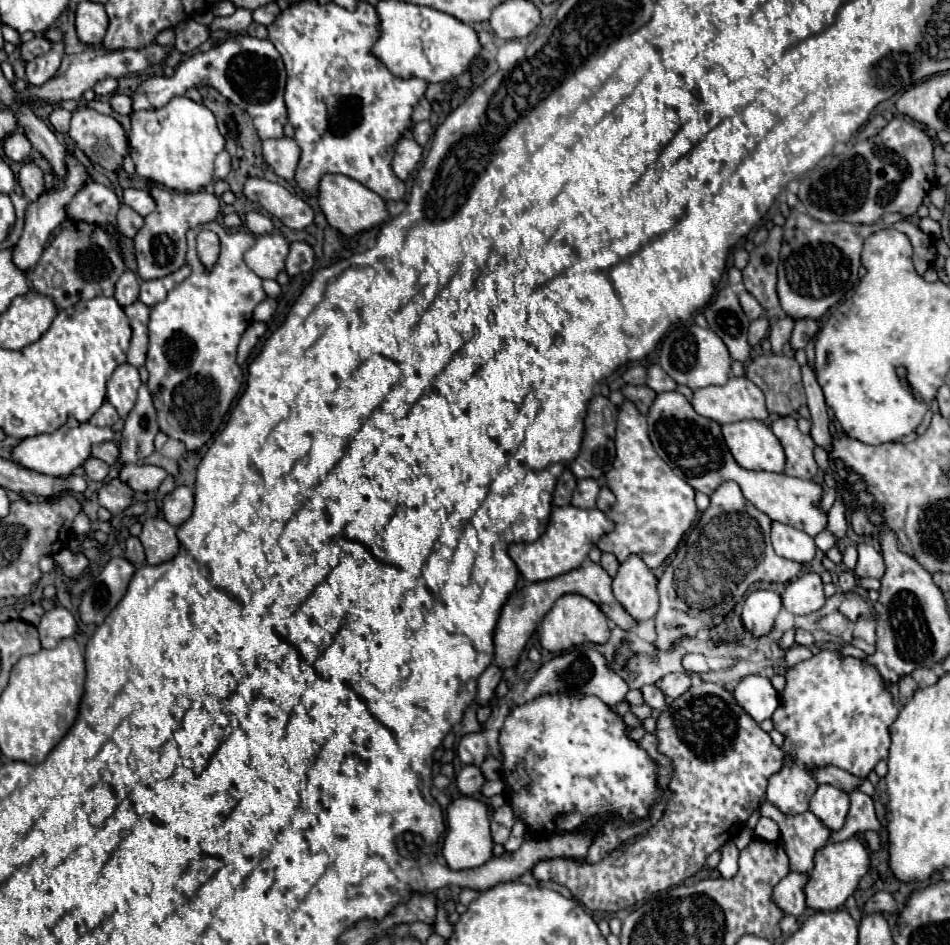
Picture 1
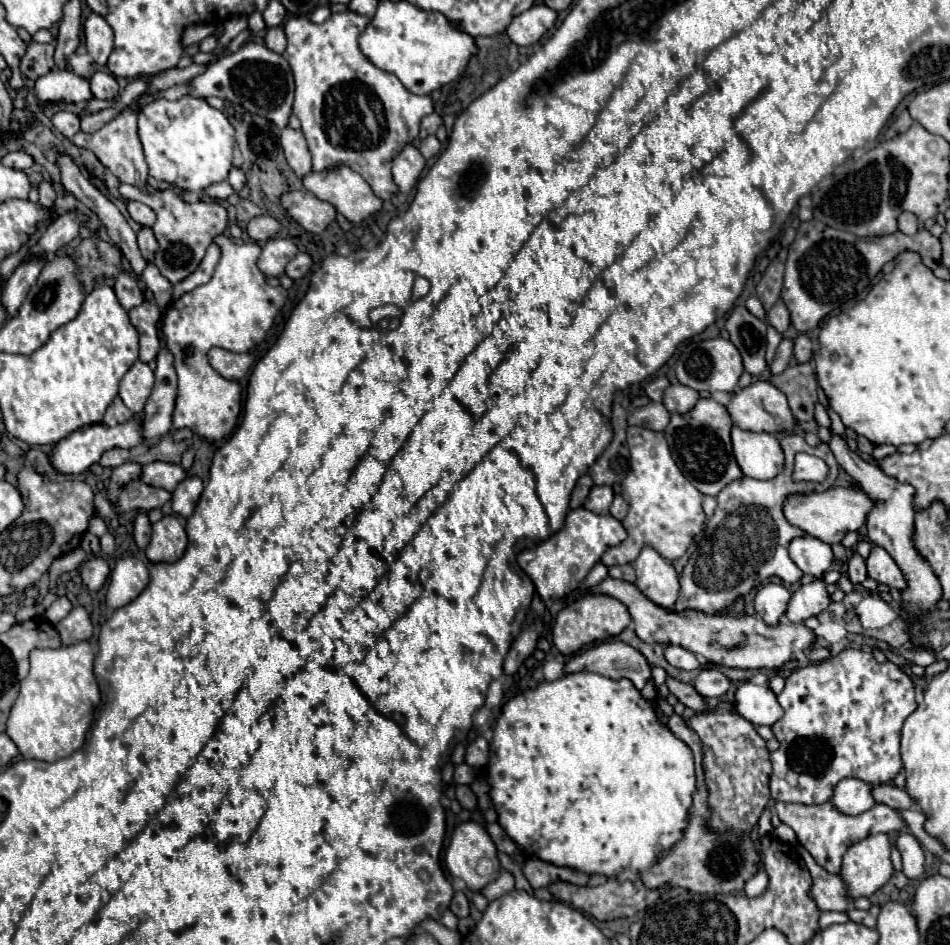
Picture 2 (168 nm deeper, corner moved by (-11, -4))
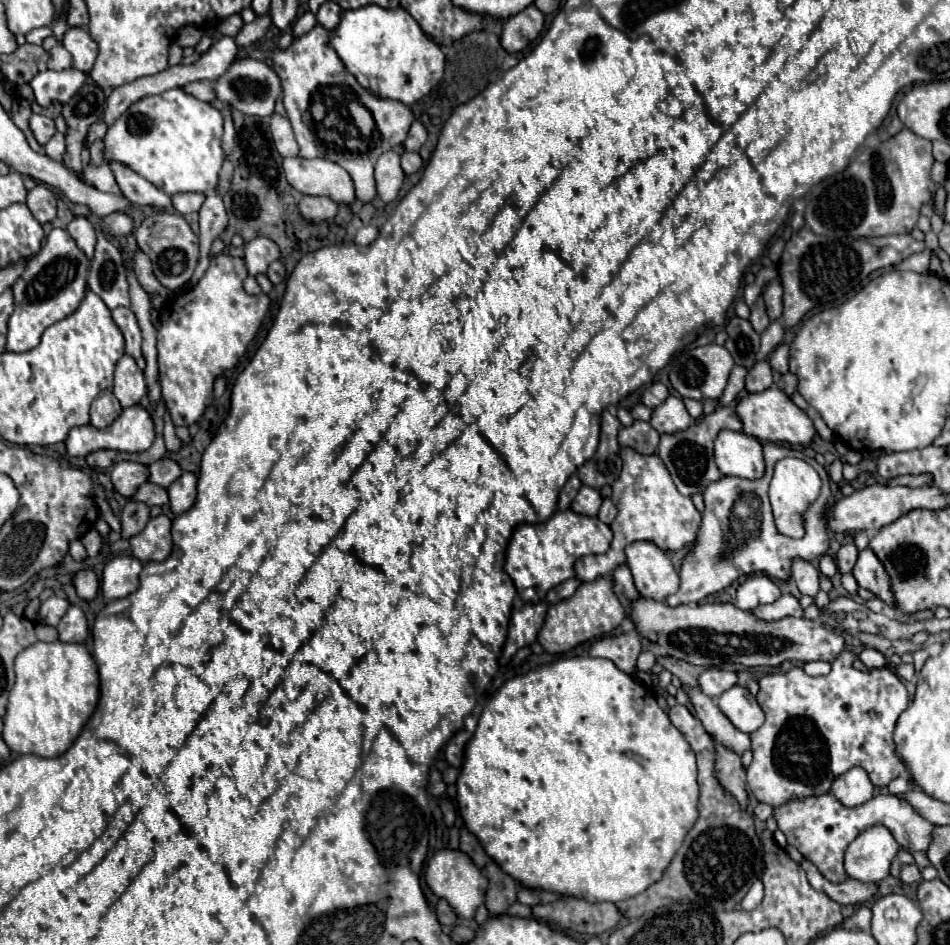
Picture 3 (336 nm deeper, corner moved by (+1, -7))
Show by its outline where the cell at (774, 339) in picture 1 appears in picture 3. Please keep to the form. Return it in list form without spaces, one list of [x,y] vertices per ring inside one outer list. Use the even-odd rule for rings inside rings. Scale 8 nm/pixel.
[[[758,361],[752,371],[746,377],[746,391],[748,393],[758,393],[768,389],[774,383],[772,379],[772,367],[768,361]]]

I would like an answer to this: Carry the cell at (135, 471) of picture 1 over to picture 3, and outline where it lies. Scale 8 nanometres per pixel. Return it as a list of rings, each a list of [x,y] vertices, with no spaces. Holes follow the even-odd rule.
[[[166,457],[166,459],[160,459],[160,461],[152,463],[152,465],[148,465],[148,471],[150,471],[148,481],[154,483],[154,485],[160,485],[160,487],[164,487],[164,489],[182,475],[182,471],[180,471],[180,467],[176,465],[176,461],[172,461],[172,459],[168,459],[168,457]]]

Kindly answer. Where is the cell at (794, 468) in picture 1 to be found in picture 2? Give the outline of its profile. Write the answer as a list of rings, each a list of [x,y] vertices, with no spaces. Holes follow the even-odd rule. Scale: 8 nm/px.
[[[788,434],[780,440],[784,448],[784,470],[780,476],[772,480],[756,480],[742,476],[740,480],[730,482],[718,494],[718,508],[712,518],[706,522],[704,536],[698,542],[698,548],[690,556],[688,564],[680,574],[680,596],[674,604],[674,610],[702,610],[706,614],[720,612],[722,608],[730,606],[738,596],[748,594],[760,582],[776,576],[786,584],[794,584],[802,578],[802,570],[790,560],[788,544],[796,536],[808,536],[804,530],[792,526],[784,512],[784,500],[796,494],[812,494],[812,492],[826,492],[834,486],[838,478],[838,462],[828,448],[828,444],[820,444],[818,448],[810,448],[802,434]],[[798,452],[820,452],[820,458],[830,468],[828,478],[822,484],[812,482],[792,482],[792,466],[794,456]]]

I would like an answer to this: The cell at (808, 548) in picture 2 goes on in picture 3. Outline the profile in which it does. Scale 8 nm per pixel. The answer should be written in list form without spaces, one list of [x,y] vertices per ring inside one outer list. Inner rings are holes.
[[[792,559],[792,577],[800,589],[802,595],[816,595],[818,593],[818,577],[820,571],[806,559]]]

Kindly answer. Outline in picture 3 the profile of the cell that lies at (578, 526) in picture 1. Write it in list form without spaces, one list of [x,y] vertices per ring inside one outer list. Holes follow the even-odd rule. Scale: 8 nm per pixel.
[[[572,509],[556,511],[552,519],[536,525],[516,527],[506,551],[504,571],[512,577],[518,595],[524,603],[540,603],[546,593],[562,581],[574,577],[574,563],[592,553],[606,553],[612,541],[612,531],[598,517],[574,513]]]

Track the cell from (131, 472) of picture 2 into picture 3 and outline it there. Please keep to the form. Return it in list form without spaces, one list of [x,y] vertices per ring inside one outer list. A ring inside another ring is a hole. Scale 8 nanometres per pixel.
[[[120,461],[114,465],[112,469],[112,485],[114,489],[124,495],[124,497],[132,497],[136,493],[136,489],[148,479],[148,467],[142,463],[132,463],[132,461]]]

